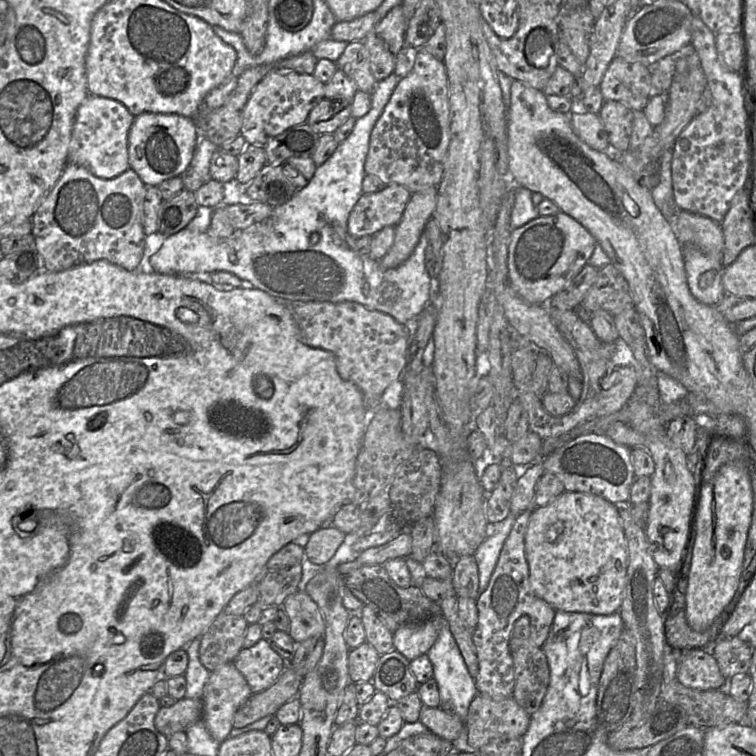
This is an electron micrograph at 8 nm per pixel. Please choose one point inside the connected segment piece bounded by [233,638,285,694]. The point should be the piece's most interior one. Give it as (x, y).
(261, 666)

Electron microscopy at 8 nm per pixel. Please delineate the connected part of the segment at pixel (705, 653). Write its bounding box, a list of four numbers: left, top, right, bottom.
[676,648,728,690]

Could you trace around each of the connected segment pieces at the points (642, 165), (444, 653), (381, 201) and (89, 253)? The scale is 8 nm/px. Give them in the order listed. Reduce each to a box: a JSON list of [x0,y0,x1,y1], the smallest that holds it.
[[604,45,707,191],[426,624,478,753],[348,184,411,239],[31,163,146,271]]

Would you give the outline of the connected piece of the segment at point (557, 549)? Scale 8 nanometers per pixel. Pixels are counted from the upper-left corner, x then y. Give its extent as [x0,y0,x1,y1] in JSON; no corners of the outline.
[525,492,628,615]

